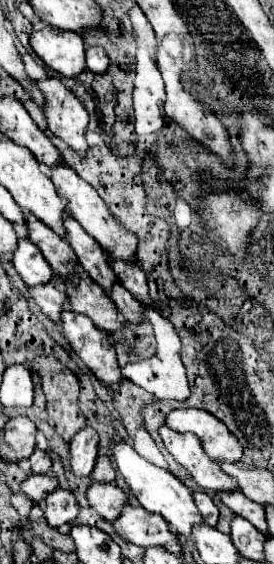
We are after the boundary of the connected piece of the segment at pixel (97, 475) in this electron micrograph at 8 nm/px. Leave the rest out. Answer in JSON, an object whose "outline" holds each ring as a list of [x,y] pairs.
{"outline":[[[98,456],[96,466],[92,470],[92,480],[94,482],[114,482],[114,468],[108,456]]]}

